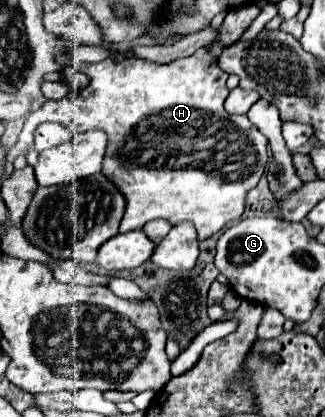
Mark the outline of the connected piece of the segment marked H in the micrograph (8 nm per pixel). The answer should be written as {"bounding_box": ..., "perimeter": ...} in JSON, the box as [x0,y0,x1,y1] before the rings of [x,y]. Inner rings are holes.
{"bounding_box":[24,44,268,240],"perimeter":[[[210,44],[200,48],[196,54],[170,64],[154,64],[144,60],[114,62],[112,58],[98,64],[82,64],[72,60],[68,54],[58,55],[55,60],[64,67],[76,66],[86,72],[92,78],[90,88],[80,90],[74,98],[46,102],[40,110],[28,116],[24,134],[32,134],[42,122],[64,124],[72,134],[94,128],[108,134],[108,152],[102,172],[112,178],[116,186],[120,186],[120,192],[128,202],[120,232],[138,230],[154,218],[164,218],[170,224],[190,220],[198,230],[198,240],[206,240],[224,224],[242,216],[246,208],[246,194],[264,174],[268,162],[268,138],[256,126],[252,126],[248,116],[232,116],[224,110],[224,100],[228,96],[228,74],[220,70],[218,54],[210,52]]]}

